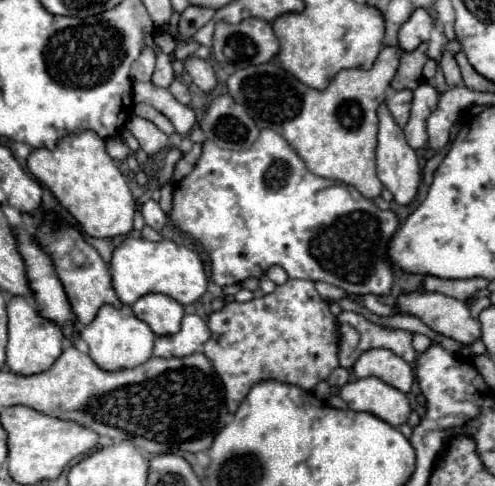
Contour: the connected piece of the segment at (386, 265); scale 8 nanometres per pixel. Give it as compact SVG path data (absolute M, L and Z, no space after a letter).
M261 130L259 140L247 152L227 152L207 140L193 172L175 184L173 214L169 218L205 248L211 260L211 280L217 286L241 284L251 276L263 278L267 268L277 264L289 278L323 280L355 296L391 292L393 266L387 260L387 246L399 226L397 216L391 210L379 210L373 200L367 200L347 184L315 192L315 176L277 132Z

